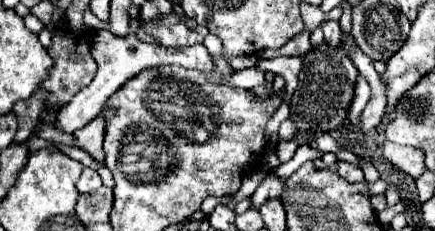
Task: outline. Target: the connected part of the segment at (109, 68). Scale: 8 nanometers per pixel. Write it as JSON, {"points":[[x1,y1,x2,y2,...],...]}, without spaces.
{"points":[[137,19,131,21,131,31,123,39,111,35,109,31,93,31,93,59,99,65,97,75,91,81,91,85,87,85,67,105,61,107,61,111,57,115,57,129,67,131,67,133,75,133,77,129,85,127,93,117,99,115,99,111,105,107,107,99,115,91,119,91,123,83,137,77,145,69,161,67,161,65,179,65,179,67,197,69,203,73,213,71,213,57,209,55,205,45,191,45,191,47,181,47,181,49,177,49,177,47,167,49,167,47,159,47,159,45,149,45,149,43,143,43,135,37,135,29,137,29]]}

